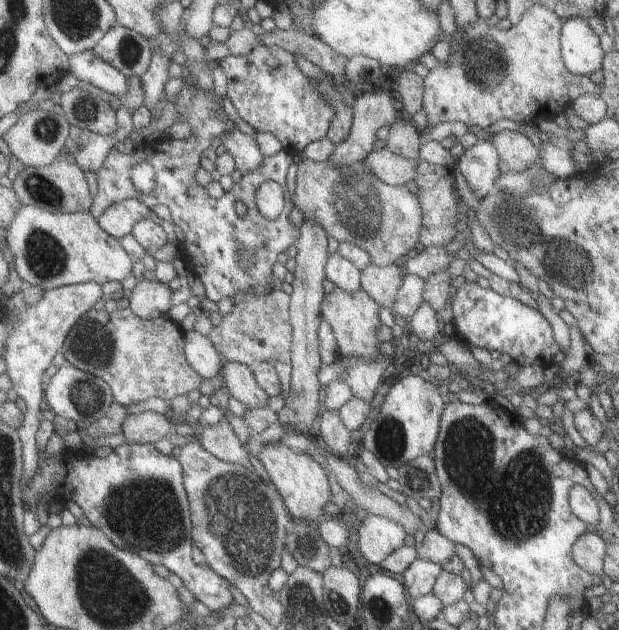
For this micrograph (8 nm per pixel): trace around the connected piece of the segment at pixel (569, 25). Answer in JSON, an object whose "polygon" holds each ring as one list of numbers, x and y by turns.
{"polygon":[[587,19,563,20,559,35,561,56,566,69,579,76,589,76,602,66,603,49]]}

